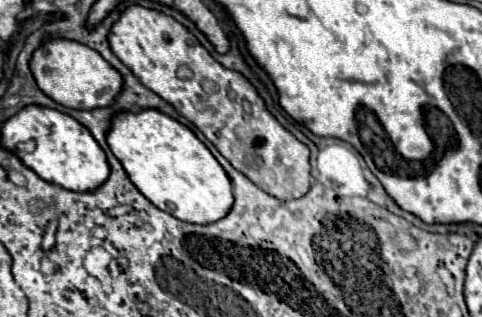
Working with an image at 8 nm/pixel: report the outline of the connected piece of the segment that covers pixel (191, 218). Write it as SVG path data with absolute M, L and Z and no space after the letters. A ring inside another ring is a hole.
M145 108L137 114L119 112L111 118L107 144L137 190L171 216L183 222L211 224L229 212L233 204L229 176L207 146L171 116L155 108Z

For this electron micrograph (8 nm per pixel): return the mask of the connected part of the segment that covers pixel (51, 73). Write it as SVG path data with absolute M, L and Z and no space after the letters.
M45 40L31 54L29 68L37 86L57 104L67 108L91 110L97 106L109 106L121 90L121 74L111 68L97 50L75 40Z

